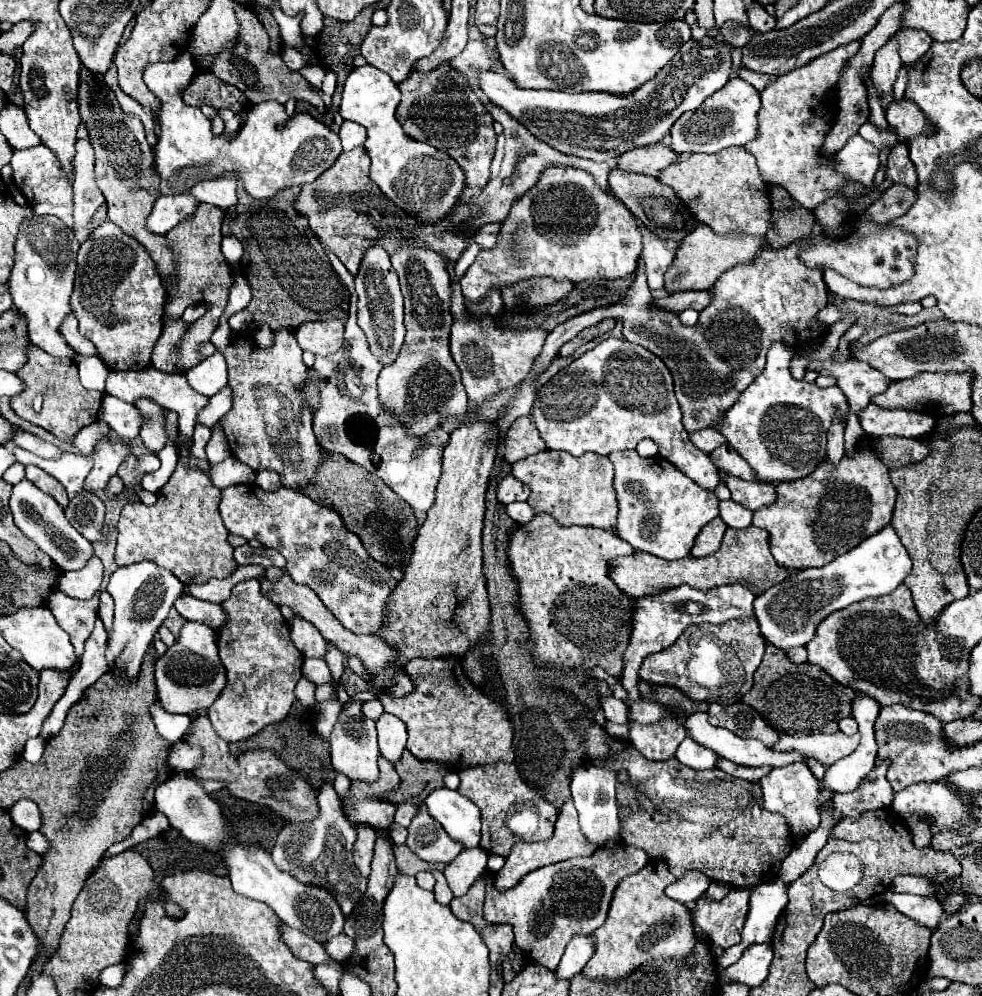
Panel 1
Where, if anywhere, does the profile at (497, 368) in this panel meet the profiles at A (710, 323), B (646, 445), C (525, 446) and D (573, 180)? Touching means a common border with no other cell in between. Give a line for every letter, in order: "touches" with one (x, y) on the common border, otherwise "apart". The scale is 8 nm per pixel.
A: touches (534, 358)
B: apart
C: apart
D: touches (461, 291)

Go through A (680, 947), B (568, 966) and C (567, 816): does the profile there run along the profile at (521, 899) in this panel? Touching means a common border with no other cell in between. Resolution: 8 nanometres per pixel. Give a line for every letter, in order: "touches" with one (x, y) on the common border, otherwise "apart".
A: touches (614, 892)
B: touches (566, 946)
C: touches (539, 868)

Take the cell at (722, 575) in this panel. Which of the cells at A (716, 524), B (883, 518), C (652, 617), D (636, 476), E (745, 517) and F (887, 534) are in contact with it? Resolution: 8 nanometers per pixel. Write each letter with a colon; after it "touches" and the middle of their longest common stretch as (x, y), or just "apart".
A: touches (711, 553)
B: touches (770, 550)
C: touches (699, 589)
D: touches (661, 557)
E: touches (739, 528)
F: touches (775, 584)

